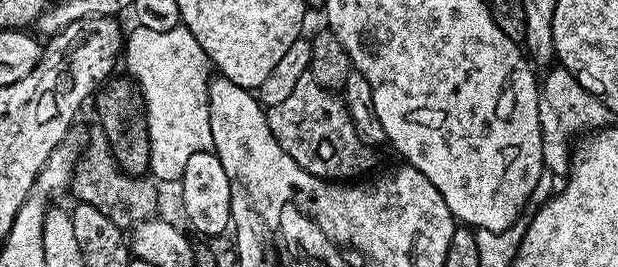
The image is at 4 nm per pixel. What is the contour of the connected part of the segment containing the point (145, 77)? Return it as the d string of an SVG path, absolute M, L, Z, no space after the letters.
M182 24L168 30L154 30L140 25L136 25L134 29L135 31L132 34L130 31L125 38L125 59L127 58L128 70L126 73L137 83L137 90L145 107L147 135L151 141L149 174L152 179L160 183L178 183L185 172L185 164L189 164L189 156L197 156L197 152L206 150L214 151L215 148L213 132L209 128L207 54L201 48L201 44L197 44L193 32L189 32Z

